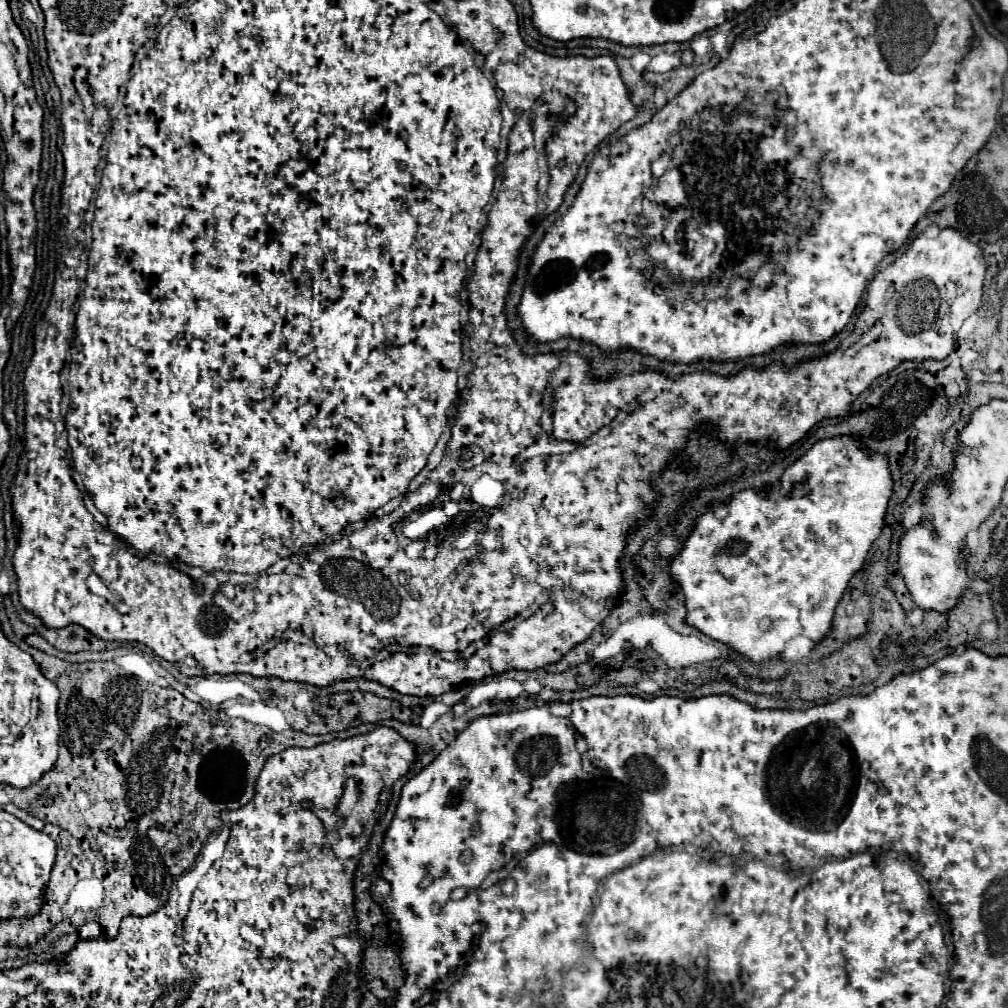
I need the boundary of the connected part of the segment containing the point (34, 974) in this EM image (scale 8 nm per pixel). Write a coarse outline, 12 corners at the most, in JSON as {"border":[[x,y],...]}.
{"border":[[38,964],[8,970],[6,976],[14,982],[38,978]]}

